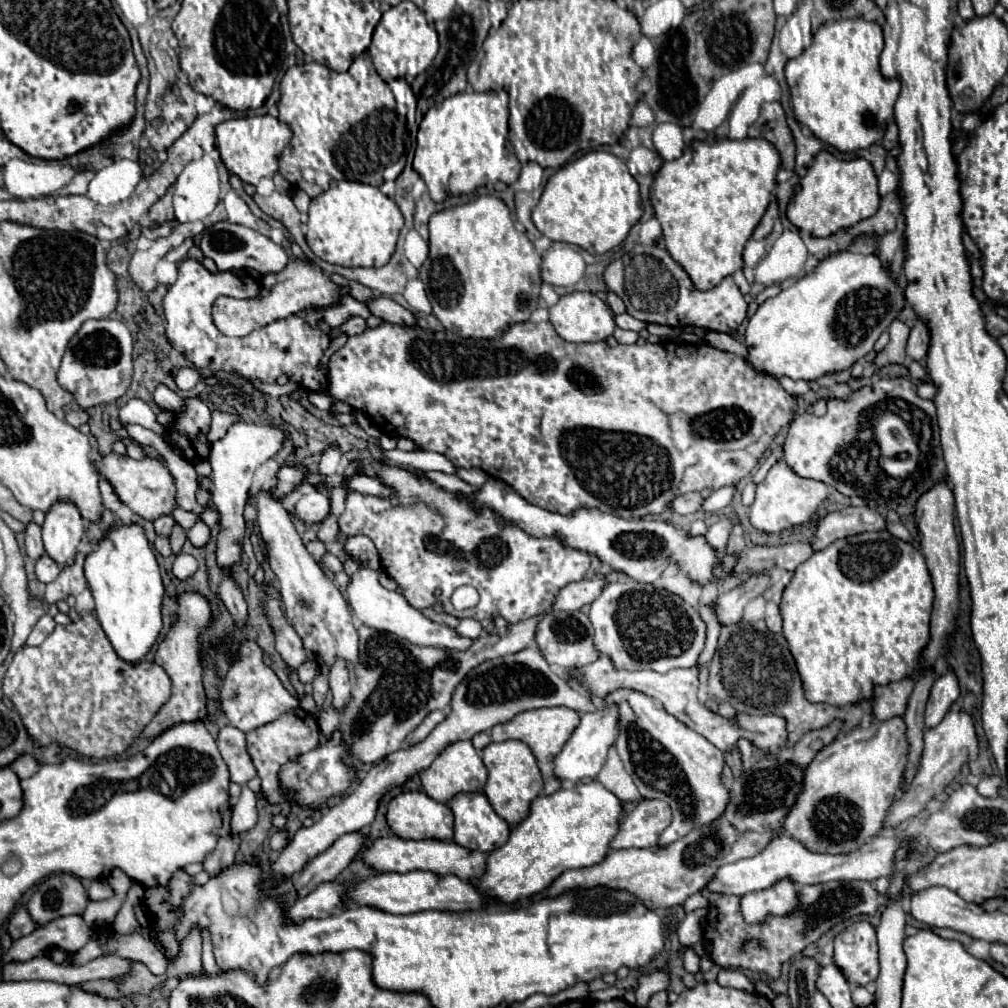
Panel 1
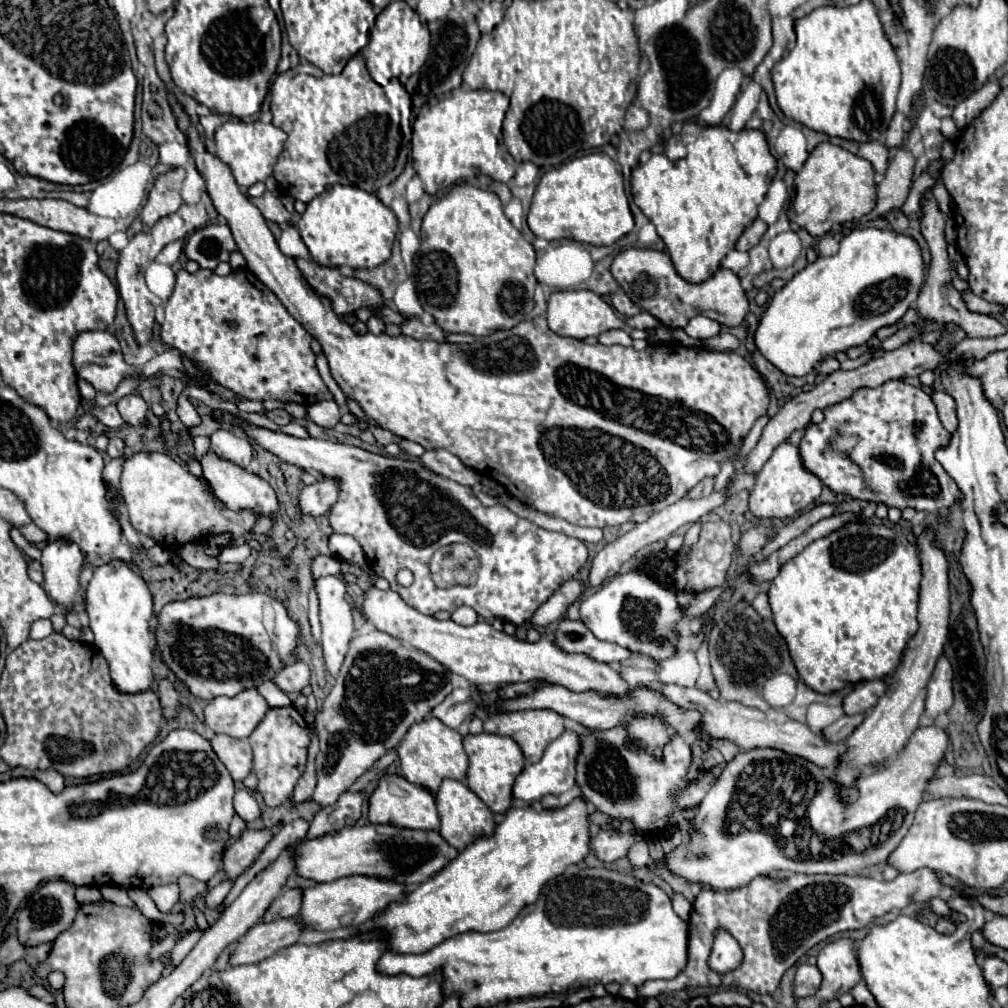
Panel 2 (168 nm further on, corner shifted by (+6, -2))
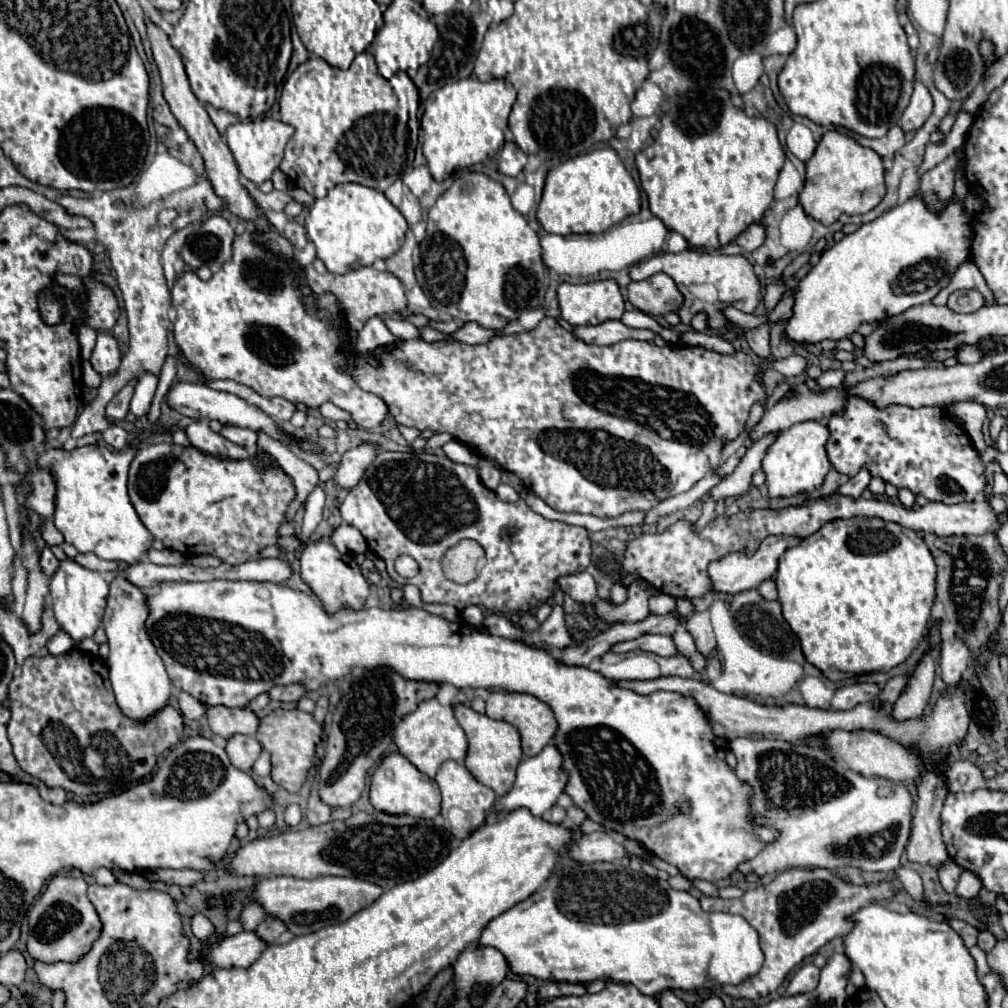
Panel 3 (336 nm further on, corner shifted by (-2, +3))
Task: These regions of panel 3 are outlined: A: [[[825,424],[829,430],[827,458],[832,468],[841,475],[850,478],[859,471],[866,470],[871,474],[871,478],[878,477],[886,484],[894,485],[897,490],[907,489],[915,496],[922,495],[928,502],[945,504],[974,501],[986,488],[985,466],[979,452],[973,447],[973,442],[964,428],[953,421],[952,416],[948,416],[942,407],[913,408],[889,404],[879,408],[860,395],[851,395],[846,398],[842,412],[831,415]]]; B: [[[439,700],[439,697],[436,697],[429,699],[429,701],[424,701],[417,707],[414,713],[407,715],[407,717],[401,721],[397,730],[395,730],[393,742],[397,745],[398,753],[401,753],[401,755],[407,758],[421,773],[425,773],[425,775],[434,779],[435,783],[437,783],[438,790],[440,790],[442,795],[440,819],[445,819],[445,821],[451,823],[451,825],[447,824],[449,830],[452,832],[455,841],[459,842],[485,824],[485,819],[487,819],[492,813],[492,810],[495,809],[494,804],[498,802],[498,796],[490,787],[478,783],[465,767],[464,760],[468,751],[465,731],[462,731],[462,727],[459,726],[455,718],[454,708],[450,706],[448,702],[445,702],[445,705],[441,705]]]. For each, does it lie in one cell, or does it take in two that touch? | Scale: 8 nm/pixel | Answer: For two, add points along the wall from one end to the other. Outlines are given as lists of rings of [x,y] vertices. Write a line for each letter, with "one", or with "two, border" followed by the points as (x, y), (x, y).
A: one
B: two, border (463, 762), (456, 760), (446, 761), (436, 771), (434, 778)

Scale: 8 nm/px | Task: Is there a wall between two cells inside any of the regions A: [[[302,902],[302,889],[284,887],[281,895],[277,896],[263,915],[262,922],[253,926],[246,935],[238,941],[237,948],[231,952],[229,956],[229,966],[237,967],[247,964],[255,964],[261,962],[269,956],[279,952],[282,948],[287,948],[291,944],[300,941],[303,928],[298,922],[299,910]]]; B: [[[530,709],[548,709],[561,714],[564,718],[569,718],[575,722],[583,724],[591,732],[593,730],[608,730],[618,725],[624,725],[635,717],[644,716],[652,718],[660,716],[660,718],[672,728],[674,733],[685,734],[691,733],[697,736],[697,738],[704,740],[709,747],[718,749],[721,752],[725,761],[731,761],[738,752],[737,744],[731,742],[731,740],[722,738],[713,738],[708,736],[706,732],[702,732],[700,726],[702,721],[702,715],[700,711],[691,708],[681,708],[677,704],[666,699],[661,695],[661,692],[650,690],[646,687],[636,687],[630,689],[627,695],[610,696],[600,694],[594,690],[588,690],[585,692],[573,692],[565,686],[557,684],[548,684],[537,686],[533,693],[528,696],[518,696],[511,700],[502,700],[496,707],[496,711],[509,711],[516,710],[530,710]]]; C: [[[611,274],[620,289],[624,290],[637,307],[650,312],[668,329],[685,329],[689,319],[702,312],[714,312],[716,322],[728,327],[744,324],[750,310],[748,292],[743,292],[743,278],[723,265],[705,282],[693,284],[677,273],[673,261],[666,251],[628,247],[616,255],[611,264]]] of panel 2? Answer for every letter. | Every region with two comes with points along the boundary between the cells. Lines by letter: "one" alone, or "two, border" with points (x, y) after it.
A: two, border (296, 918), (284, 917), (267, 922), (262, 921)
B: one
C: one

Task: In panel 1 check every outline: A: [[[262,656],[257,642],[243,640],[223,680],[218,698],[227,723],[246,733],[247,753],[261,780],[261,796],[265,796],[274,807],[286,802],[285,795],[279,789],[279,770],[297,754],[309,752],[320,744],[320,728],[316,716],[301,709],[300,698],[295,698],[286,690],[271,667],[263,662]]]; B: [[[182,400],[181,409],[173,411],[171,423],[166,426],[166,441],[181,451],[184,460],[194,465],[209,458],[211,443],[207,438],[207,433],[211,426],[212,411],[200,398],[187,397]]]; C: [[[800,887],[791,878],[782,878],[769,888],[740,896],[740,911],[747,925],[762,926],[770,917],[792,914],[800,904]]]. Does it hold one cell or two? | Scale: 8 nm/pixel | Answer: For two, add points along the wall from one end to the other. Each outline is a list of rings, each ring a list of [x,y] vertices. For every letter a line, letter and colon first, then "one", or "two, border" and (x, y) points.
A: two, border (299, 707), (284, 711), (272, 721), (246, 733)
B: one
C: one

